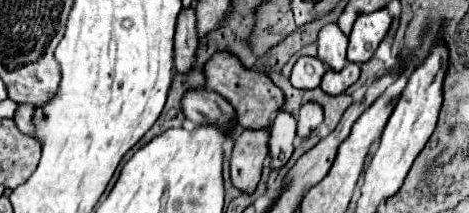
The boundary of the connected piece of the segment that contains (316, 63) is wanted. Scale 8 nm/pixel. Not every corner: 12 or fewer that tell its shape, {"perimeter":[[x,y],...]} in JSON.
{"perimeter":[[301,56],[291,70],[295,88],[315,88],[325,64],[315,56]]}

